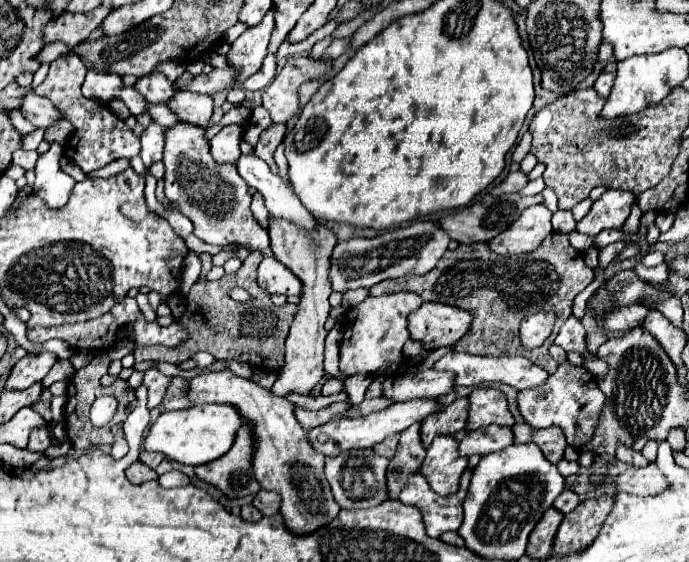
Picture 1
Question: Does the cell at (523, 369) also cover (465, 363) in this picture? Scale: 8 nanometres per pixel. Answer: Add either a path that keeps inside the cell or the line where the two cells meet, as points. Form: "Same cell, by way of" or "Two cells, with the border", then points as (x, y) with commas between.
Same cell, by way of (493, 363)

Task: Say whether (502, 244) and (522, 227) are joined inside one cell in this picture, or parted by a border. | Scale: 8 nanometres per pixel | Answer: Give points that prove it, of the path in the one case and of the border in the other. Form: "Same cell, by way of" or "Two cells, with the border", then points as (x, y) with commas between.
Same cell, by way of (512, 236)

